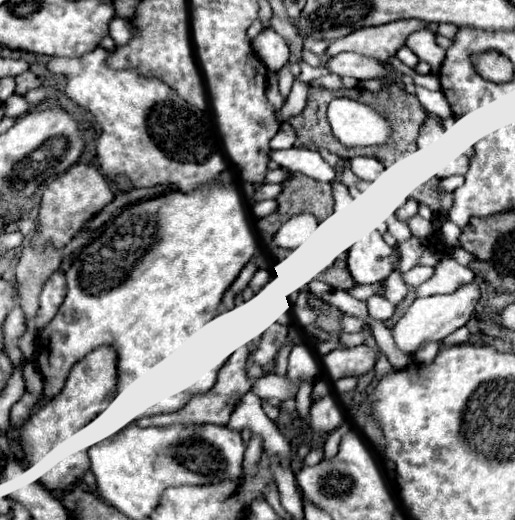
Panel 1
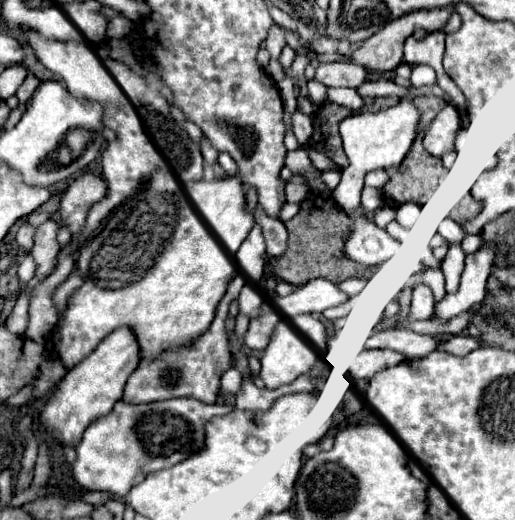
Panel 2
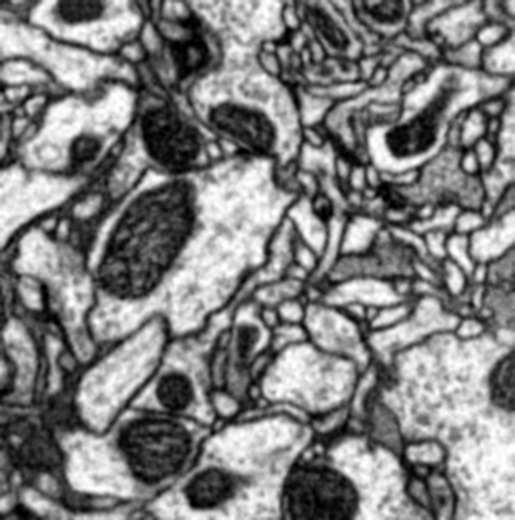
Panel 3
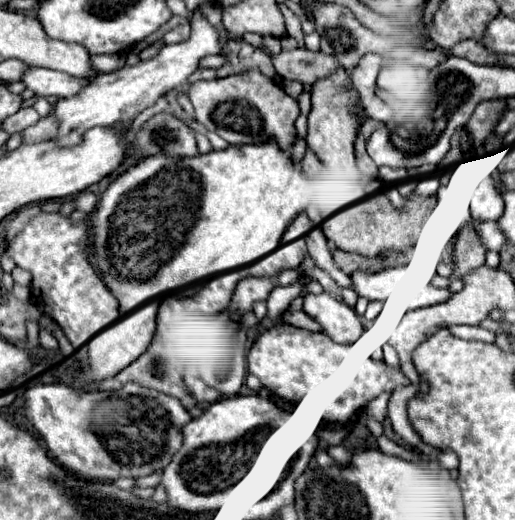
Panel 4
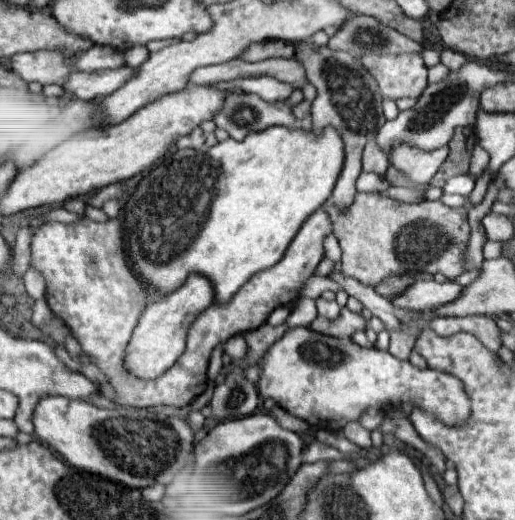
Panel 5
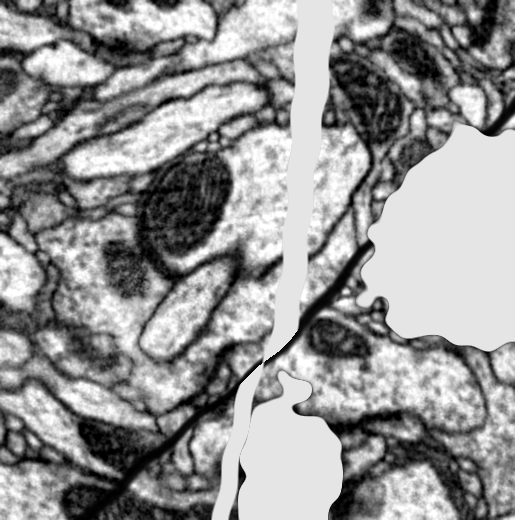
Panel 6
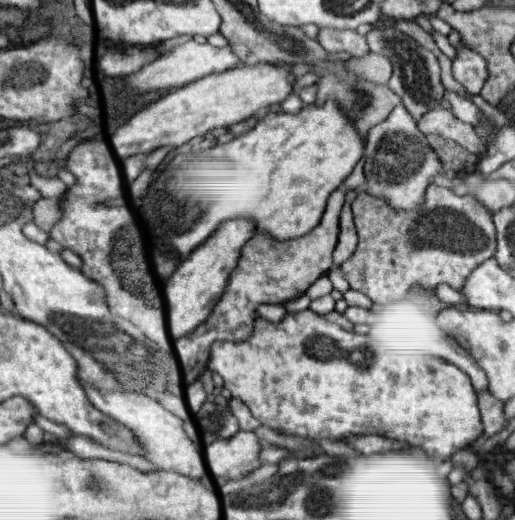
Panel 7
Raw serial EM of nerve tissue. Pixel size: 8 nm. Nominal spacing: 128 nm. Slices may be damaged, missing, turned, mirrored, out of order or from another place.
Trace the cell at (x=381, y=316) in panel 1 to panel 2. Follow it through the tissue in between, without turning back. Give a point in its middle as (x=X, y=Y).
(x=343, y=311)

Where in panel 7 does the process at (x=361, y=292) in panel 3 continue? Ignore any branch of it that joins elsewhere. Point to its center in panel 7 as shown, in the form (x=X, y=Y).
(x=490, y=287)

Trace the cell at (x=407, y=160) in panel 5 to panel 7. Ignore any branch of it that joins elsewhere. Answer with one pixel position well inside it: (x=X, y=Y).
(x=440, y=121)

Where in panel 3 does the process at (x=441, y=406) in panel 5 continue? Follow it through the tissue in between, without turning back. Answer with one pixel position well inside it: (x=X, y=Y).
(x=318, y=382)

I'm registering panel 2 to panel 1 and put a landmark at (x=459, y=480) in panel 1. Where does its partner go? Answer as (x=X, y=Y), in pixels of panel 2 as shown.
(x=468, y=479)

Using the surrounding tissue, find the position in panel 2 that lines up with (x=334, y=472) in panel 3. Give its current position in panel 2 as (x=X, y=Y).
(x=348, y=468)

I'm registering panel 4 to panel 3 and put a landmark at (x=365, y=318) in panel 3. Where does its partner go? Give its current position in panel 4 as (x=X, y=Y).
(x=358, y=310)

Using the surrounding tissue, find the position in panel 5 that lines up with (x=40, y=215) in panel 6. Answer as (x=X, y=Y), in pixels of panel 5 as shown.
(x=42, y=212)

